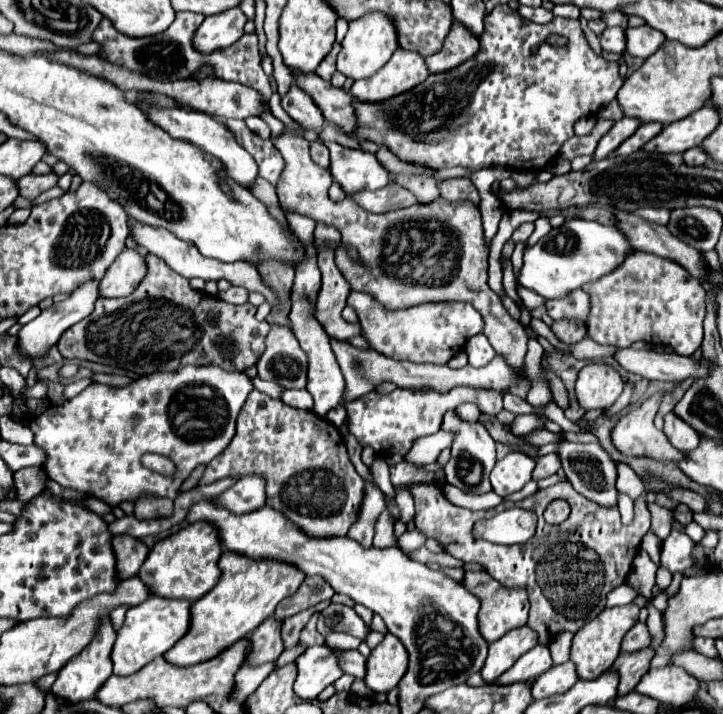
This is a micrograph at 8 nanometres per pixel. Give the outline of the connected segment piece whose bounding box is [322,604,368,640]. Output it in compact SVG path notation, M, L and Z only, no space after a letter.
M332 604L330 608L326 608L322 612L322 620L332 616L332 614L338 614L340 616L340 622L334 626L334 630L338 632L346 632L346 634L352 634L360 640L366 640L368 636L368 628L366 624L360 620L360 616L354 612L354 608L348 608L348 606L342 606L342 604Z

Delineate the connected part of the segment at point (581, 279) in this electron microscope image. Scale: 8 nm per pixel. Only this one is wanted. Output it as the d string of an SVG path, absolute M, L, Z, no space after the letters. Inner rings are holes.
M566 220L562 226L552 228L544 238L540 238L540 242L526 250L518 284L536 292L544 300L564 298L564 294L570 290L582 288L586 282L598 280L610 270L616 270L628 252L630 244L624 234L618 232L618 228L588 220Z

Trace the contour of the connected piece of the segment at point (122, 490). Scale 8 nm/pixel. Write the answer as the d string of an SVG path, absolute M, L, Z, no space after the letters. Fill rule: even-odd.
M182 366L176 372L144 374L122 388L90 384L62 406L50 406L46 412L36 416L30 422L30 430L34 432L34 444L46 454L46 476L62 488L94 496L112 508L124 500L136 502L142 496L174 500L182 482L196 466L210 464L226 450L230 438L234 438L236 416L250 390L252 382L244 372L226 372L220 366ZM146 452L162 454L174 462L176 472L166 476L170 482L164 482L162 474L140 466L140 458Z

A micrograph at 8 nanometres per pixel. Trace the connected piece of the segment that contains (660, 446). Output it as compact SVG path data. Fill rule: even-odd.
M656 392L652 394L648 400L644 400L638 408L632 408L628 410L624 416L620 416L620 420L616 422L614 430L612 430L612 444L622 452L622 454L628 454L628 456L646 456L646 458L654 458L658 462L675 461L680 462L684 460L684 454L678 452L670 440L666 438L666 434L658 428L654 428L654 414L660 406L660 400L662 400L664 392ZM658 400L658 402L656 402Z

